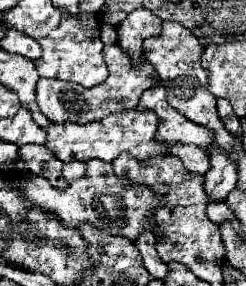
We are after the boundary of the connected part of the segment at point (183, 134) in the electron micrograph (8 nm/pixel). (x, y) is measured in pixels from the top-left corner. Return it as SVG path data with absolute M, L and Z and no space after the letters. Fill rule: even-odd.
M152 86L148 88L142 98L138 108L148 108L154 110L160 118L158 134L164 144L196 144L200 148L208 148L214 144L214 132L206 130L204 126L190 122L184 114L174 110L166 100L164 100L164 86ZM162 92L162 98L158 100L158 94Z

